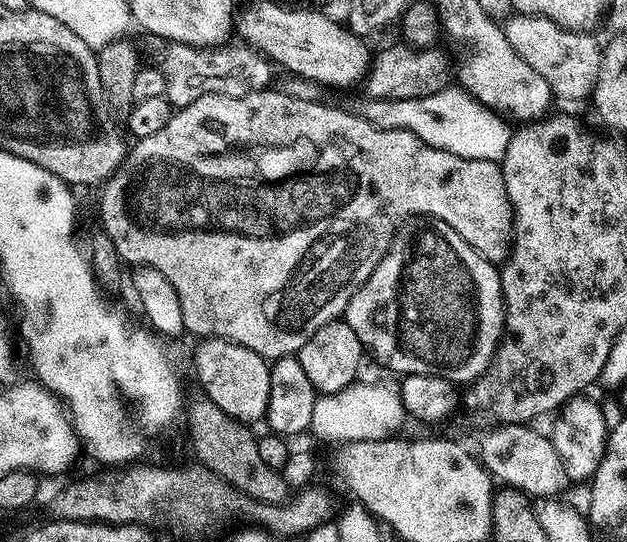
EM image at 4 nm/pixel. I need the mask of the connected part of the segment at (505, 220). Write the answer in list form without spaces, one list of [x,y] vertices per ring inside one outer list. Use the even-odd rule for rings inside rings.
[[[268,89],[266,91],[254,91],[253,93],[245,93],[244,95],[206,95],[205,97],[197,97],[197,101],[193,101],[189,105],[178,108],[170,117],[169,121],[165,121],[165,126],[157,129],[157,133],[153,133],[149,137],[138,140],[130,148],[127,158],[122,167],[102,184],[103,196],[99,199],[99,215],[103,218],[101,227],[107,231],[109,237],[113,241],[113,245],[117,249],[117,253],[122,257],[124,264],[134,265],[135,267],[152,267],[157,269],[157,273],[162,273],[168,279],[169,285],[173,285],[173,289],[177,289],[177,301],[181,301],[181,317],[183,318],[183,330],[189,336],[194,337],[210,337],[212,339],[228,339],[237,345],[245,345],[245,349],[253,349],[253,353],[257,353],[262,359],[274,361],[285,357],[286,355],[295,355],[301,345],[305,345],[305,341],[309,341],[309,337],[313,337],[313,333],[317,333],[317,329],[321,329],[321,325],[331,323],[334,319],[340,318],[346,312],[349,301],[353,297],[353,293],[357,293],[357,289],[361,289],[361,285],[365,285],[365,281],[373,273],[373,269],[377,269],[377,265],[386,257],[388,251],[391,250],[391,243],[395,240],[399,222],[406,215],[432,215],[432,220],[449,225],[449,229],[453,229],[461,236],[474,251],[484,255],[489,262],[496,265],[502,265],[507,262],[509,252],[511,250],[511,237],[513,234],[513,224],[515,222],[515,214],[511,212],[511,202],[505,193],[505,181],[503,180],[503,168],[496,160],[493,159],[466,159],[465,157],[457,157],[448,151],[442,151],[436,147],[430,147],[425,141],[421,141],[413,133],[402,131],[401,129],[385,129],[384,127],[374,127],[368,119],[364,119],[362,114],[351,111],[342,111],[339,107],[330,107],[327,103],[319,103],[315,99],[294,99],[292,95],[287,94],[286,90]],[[187,171],[192,171],[195,175],[200,175],[203,179],[227,179],[227,216],[224,219],[203,219],[203,211],[207,211],[211,207],[211,203],[207,199],[202,199],[195,192],[195,187],[191,184],[191,175]]]

